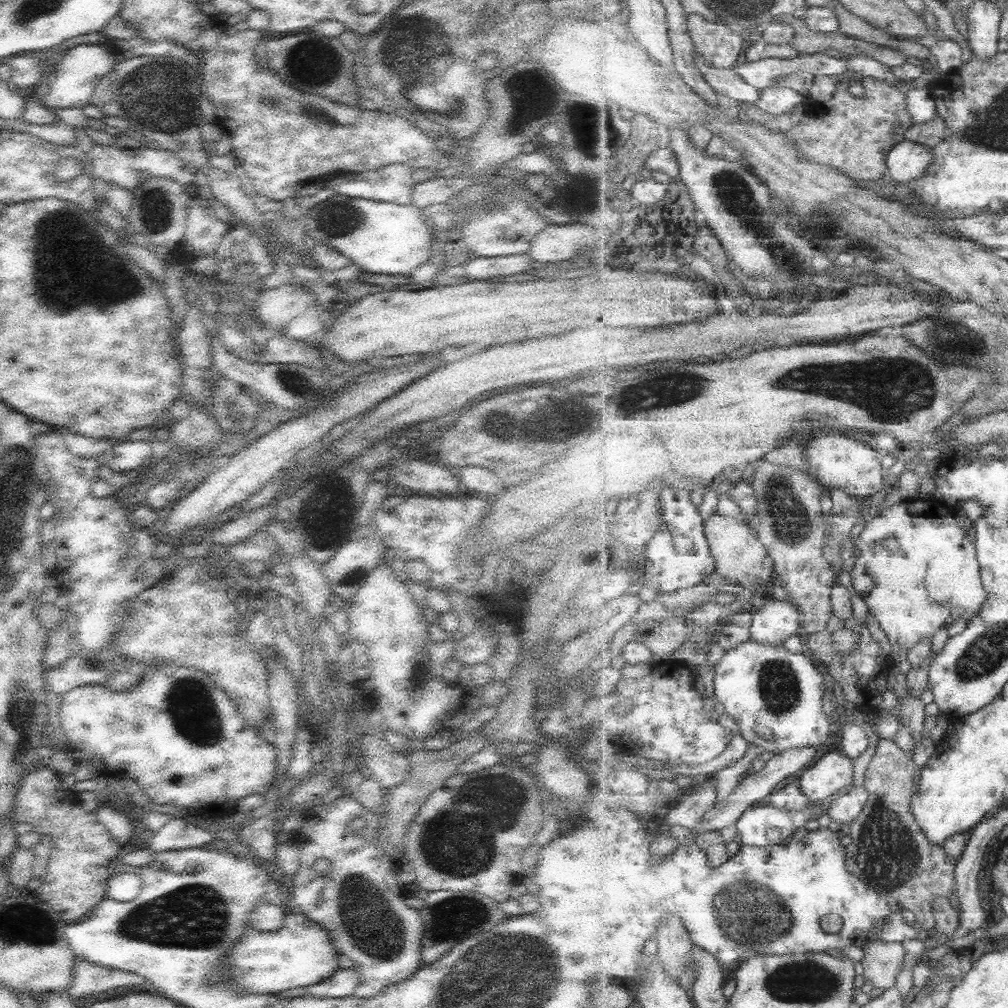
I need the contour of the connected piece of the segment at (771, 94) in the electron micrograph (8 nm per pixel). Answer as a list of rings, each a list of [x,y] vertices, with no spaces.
[[[765,86],[756,105],[765,113],[772,115],[785,114],[798,104],[805,103],[805,97],[797,90],[789,90],[783,86]]]

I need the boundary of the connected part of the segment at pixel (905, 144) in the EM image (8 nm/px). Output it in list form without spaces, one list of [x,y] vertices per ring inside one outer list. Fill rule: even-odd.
[[[904,140],[893,147],[887,157],[886,180],[915,182],[923,178],[934,163],[934,152],[922,144]]]

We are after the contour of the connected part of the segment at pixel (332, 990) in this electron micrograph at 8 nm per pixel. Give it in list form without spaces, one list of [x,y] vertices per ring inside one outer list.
[[[349,967],[338,968],[335,974],[321,982],[307,986],[306,992],[301,992],[303,997],[311,998],[345,998],[354,993],[355,987],[360,983],[359,971]]]

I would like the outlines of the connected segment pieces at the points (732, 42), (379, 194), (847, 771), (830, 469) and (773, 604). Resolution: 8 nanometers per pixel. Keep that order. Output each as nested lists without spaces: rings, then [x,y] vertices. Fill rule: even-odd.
[[[701,14],[688,15],[688,31],[696,49],[713,68],[734,68],[735,60],[741,56],[745,40],[733,30],[723,22],[707,21]]]
[[[393,163],[382,166],[377,170],[368,170],[360,173],[353,173],[346,177],[340,176],[328,179],[322,185],[330,186],[335,192],[348,196],[349,198],[365,198],[381,202],[394,202],[395,204],[406,205],[411,203],[412,192],[416,185],[412,179],[413,169],[403,163]]]
[[[842,751],[828,752],[803,771],[797,784],[812,803],[837,796],[853,784],[853,763]]]
[[[821,428],[815,430],[811,444],[807,444],[805,455],[809,474],[815,477],[825,488],[837,488],[855,499],[869,498],[886,487],[886,470],[881,467],[879,451],[865,442],[857,442],[853,438],[843,436],[839,428]]]
[[[764,597],[753,609],[751,639],[764,645],[782,645],[793,635],[802,635],[800,608],[786,601]]]

